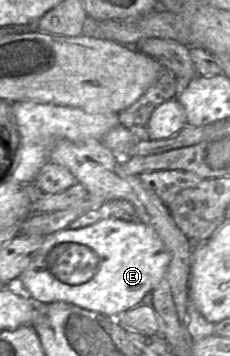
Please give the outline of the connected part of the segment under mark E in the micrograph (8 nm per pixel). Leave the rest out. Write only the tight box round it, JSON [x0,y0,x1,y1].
[19,216,171,317]

